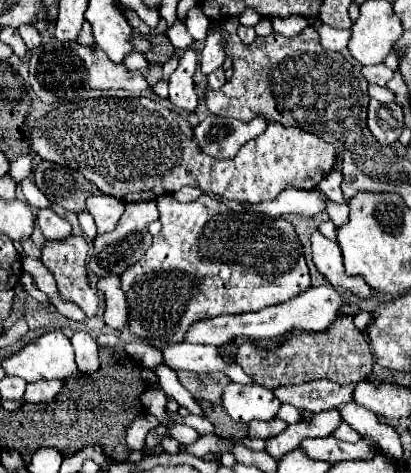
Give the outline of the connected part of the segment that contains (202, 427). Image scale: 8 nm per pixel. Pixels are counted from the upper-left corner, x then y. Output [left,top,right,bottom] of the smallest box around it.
[186,415,214,435]

